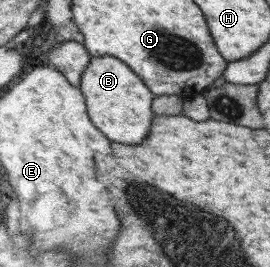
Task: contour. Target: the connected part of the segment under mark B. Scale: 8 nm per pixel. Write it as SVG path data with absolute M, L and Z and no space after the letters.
M111 55L91 57L83 69L80 89L85 97L86 109L92 123L112 142L138 145L151 126L154 94L122 60Z

